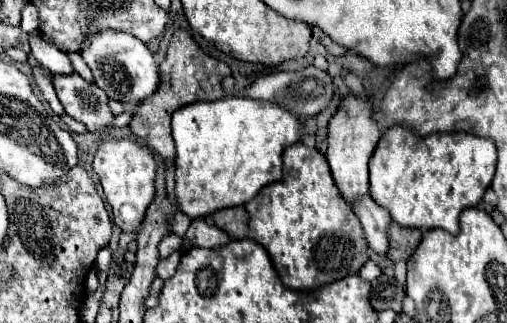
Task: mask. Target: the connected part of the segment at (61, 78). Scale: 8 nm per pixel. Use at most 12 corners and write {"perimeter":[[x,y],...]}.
{"perimeter":[[78,73],[54,75],[64,111],[88,131],[106,131],[114,115],[106,93]]}

